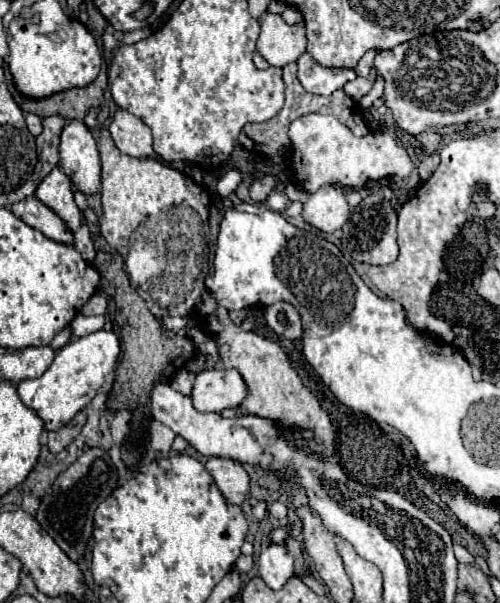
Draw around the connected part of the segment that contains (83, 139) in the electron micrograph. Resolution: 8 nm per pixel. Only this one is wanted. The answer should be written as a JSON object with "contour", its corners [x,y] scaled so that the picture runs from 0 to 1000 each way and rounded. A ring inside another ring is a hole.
{"contour":[[[138,201],[122,217],[118,274],[170,323],[198,317],[202,270],[182,214],[166,201]]]}

